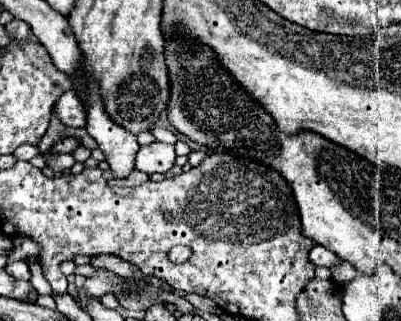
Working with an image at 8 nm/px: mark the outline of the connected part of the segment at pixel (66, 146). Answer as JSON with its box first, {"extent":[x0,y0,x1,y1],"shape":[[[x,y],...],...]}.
{"extent":[53,138,79,153],"shape":[[[65,138],[58,141],[53,147],[53,151],[56,153],[71,153],[75,147],[79,146],[78,139],[75,138]]]}

